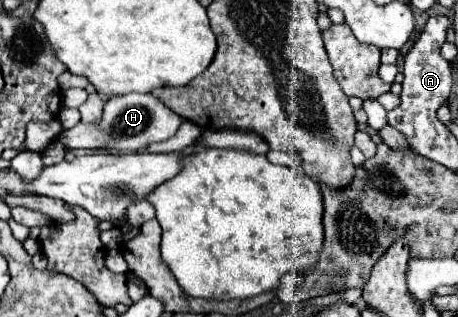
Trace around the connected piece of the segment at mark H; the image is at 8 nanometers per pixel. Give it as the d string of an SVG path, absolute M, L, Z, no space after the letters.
M129 93L121 97L111 97L105 103L101 121L97 121L95 125L83 125L83 121L79 121L73 129L63 131L59 141L67 149L107 149L111 153L133 153L147 149L151 143L173 137L181 123L183 119L173 113L167 105L163 105L157 97L145 93Z

